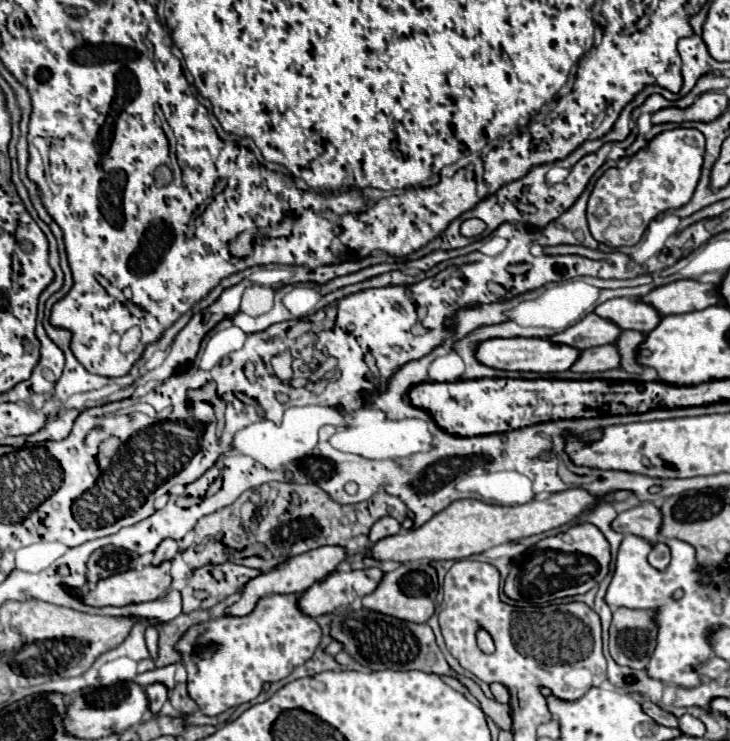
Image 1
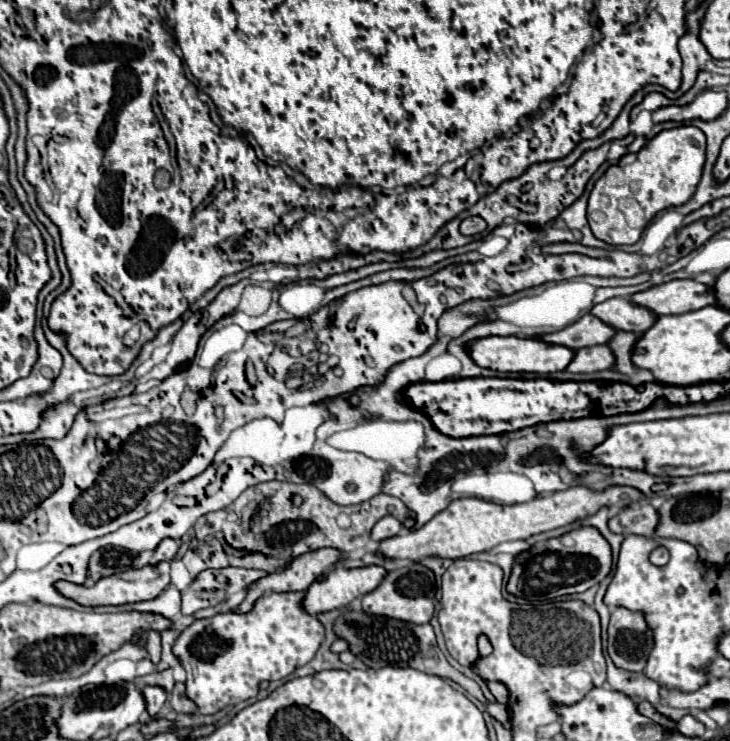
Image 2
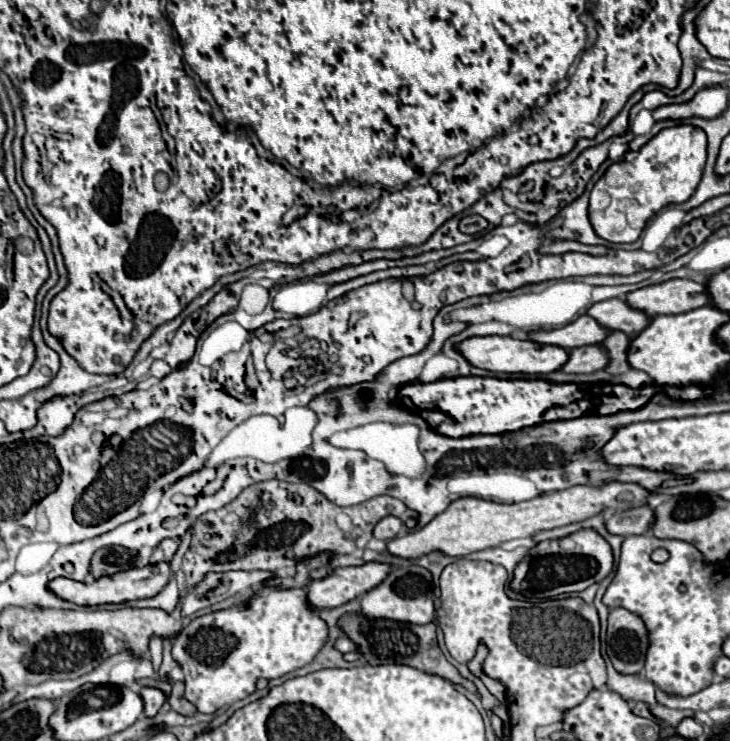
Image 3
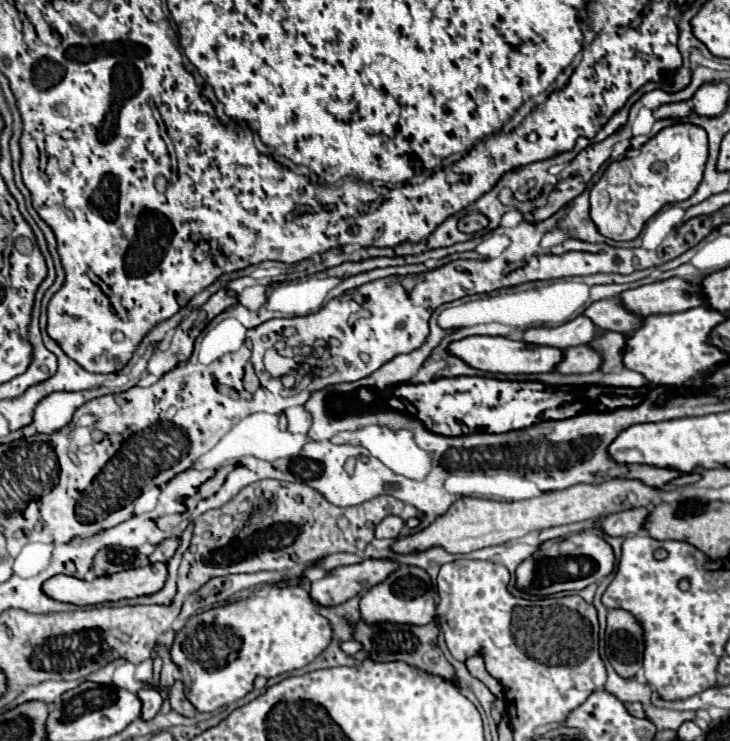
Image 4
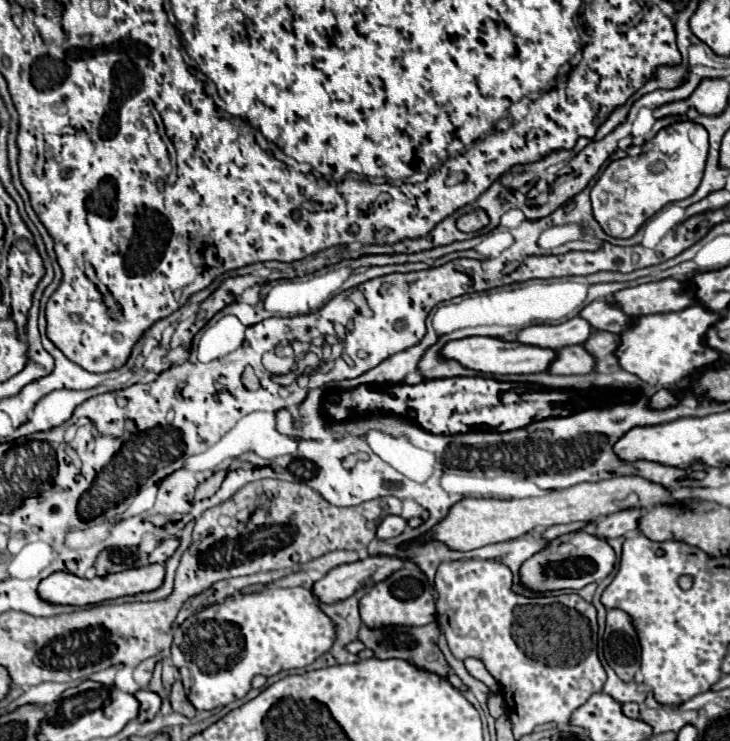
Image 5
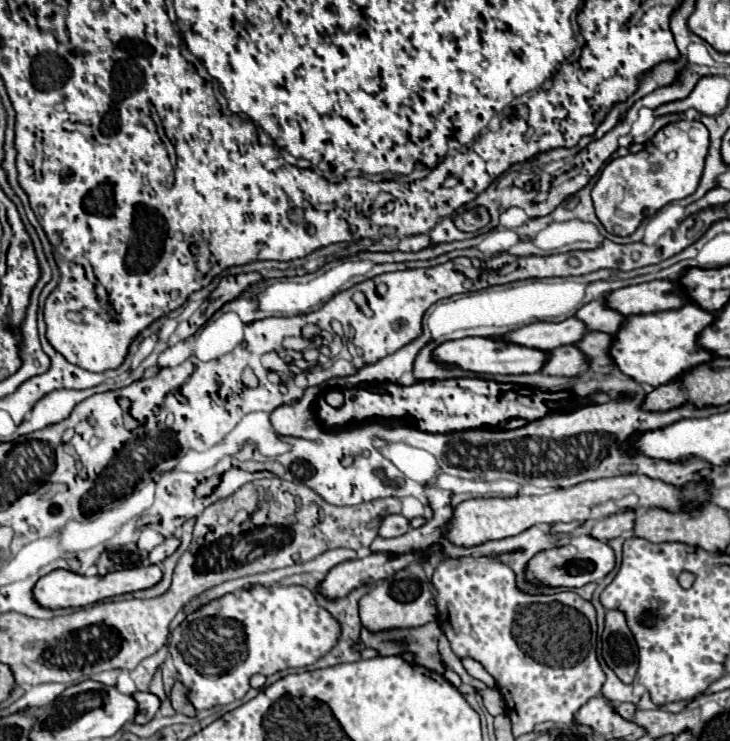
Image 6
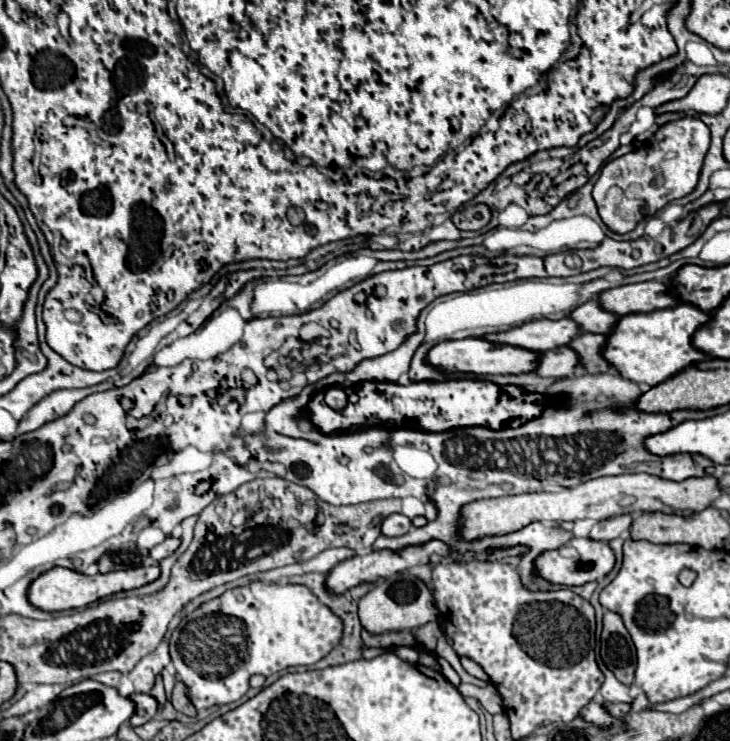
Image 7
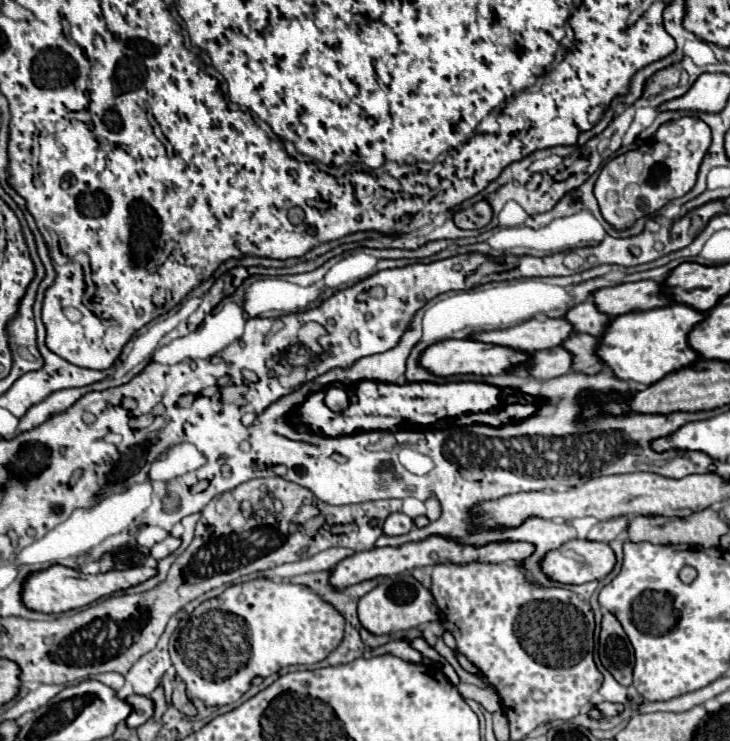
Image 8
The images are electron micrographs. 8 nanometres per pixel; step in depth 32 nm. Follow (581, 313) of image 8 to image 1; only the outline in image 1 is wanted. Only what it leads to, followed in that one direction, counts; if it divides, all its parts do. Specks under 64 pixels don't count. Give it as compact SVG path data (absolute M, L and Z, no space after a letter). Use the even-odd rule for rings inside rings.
M634 298L606 300L594 308L594 314L614 322L622 330L638 332L648 332L648 328L656 328L656 320L660 320L660 314L652 306L640 304Z

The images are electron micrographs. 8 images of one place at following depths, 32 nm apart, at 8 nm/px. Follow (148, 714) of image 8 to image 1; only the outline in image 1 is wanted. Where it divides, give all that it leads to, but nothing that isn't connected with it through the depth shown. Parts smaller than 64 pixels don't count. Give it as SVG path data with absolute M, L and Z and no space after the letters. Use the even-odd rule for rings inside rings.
M152 684L152 686L146 686L144 688L146 692L146 698L148 698L148 706L150 706L150 712L152 714L158 714L162 704L168 700L168 690L164 684Z

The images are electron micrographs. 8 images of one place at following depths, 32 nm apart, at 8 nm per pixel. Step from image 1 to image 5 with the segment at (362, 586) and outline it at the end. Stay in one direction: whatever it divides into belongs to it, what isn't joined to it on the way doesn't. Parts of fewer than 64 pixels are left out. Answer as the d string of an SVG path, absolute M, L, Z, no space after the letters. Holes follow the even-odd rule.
M366 556L364 560L340 564L314 584L314 594L326 604L334 604L352 596L362 586L374 586L386 580L402 566L404 560L394 556Z

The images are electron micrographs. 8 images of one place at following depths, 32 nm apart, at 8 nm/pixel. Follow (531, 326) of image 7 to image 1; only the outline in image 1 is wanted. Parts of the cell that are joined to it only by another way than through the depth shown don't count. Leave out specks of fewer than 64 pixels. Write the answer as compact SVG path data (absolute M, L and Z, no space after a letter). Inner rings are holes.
M588 314L574 326L550 336L548 340L584 350L584 348L612 344L620 336L620 332L622 330L616 328L616 324L612 324L610 320L600 320L600 316L596 316L596 314Z

